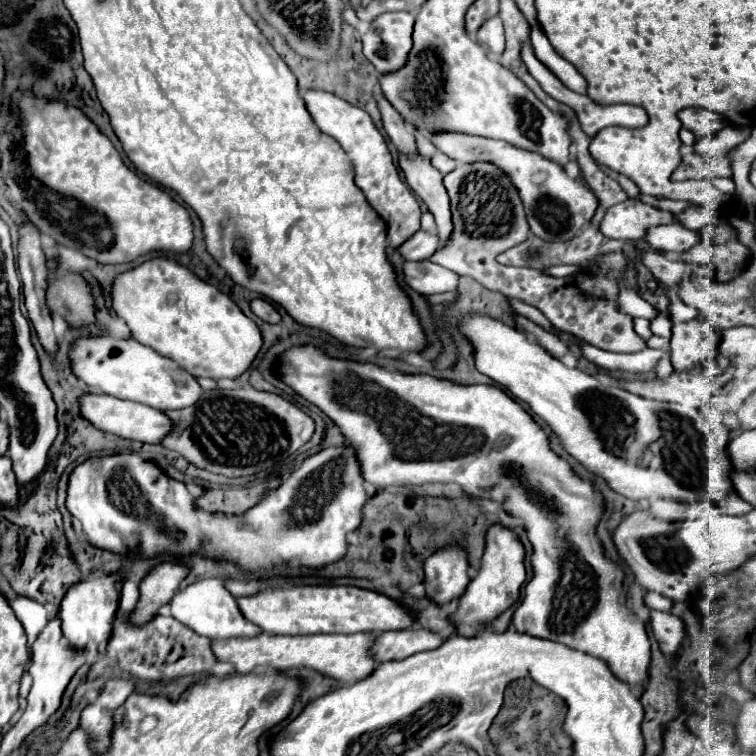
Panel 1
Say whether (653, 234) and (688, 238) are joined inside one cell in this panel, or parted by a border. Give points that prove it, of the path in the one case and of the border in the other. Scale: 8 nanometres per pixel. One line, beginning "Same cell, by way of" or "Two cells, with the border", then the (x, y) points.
Same cell, by way of (671, 234)

